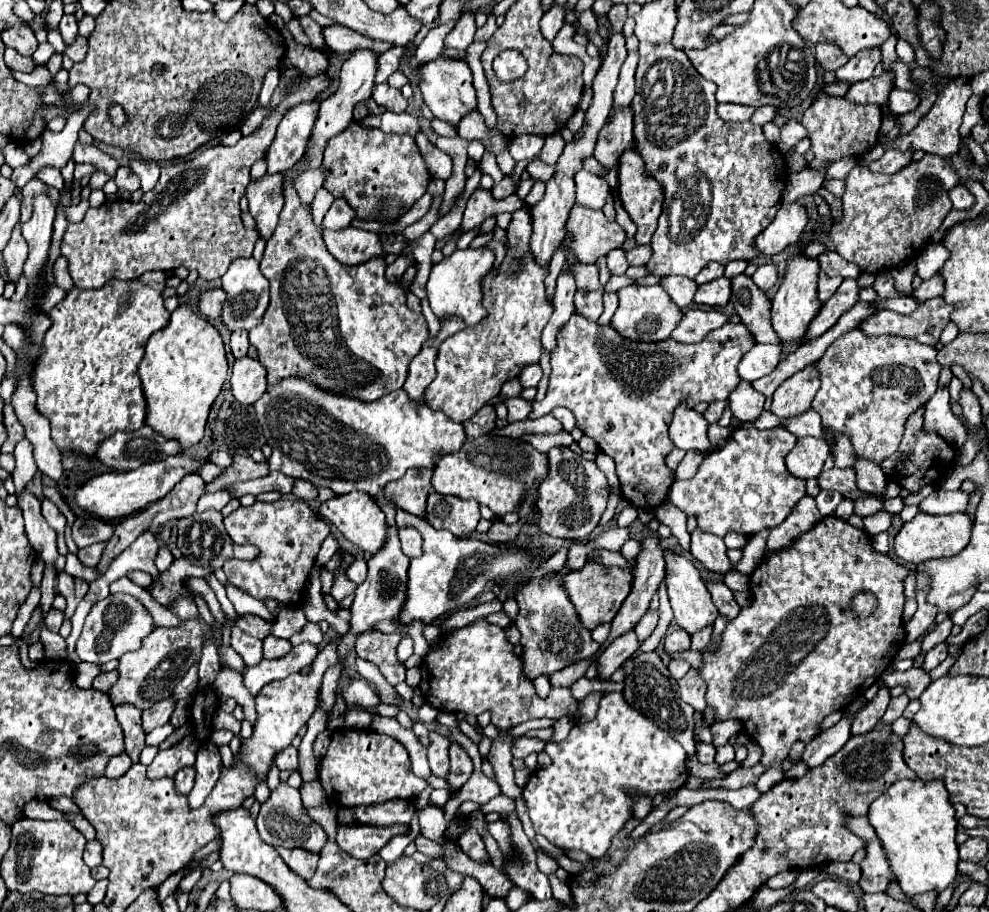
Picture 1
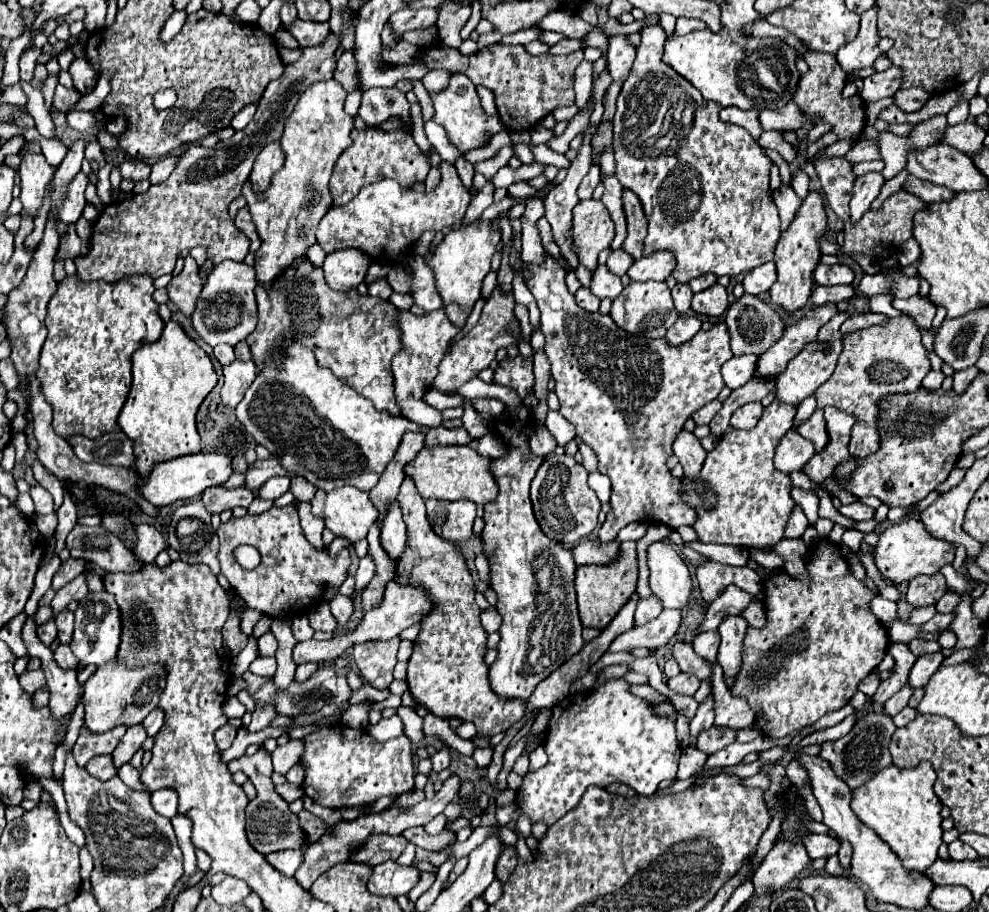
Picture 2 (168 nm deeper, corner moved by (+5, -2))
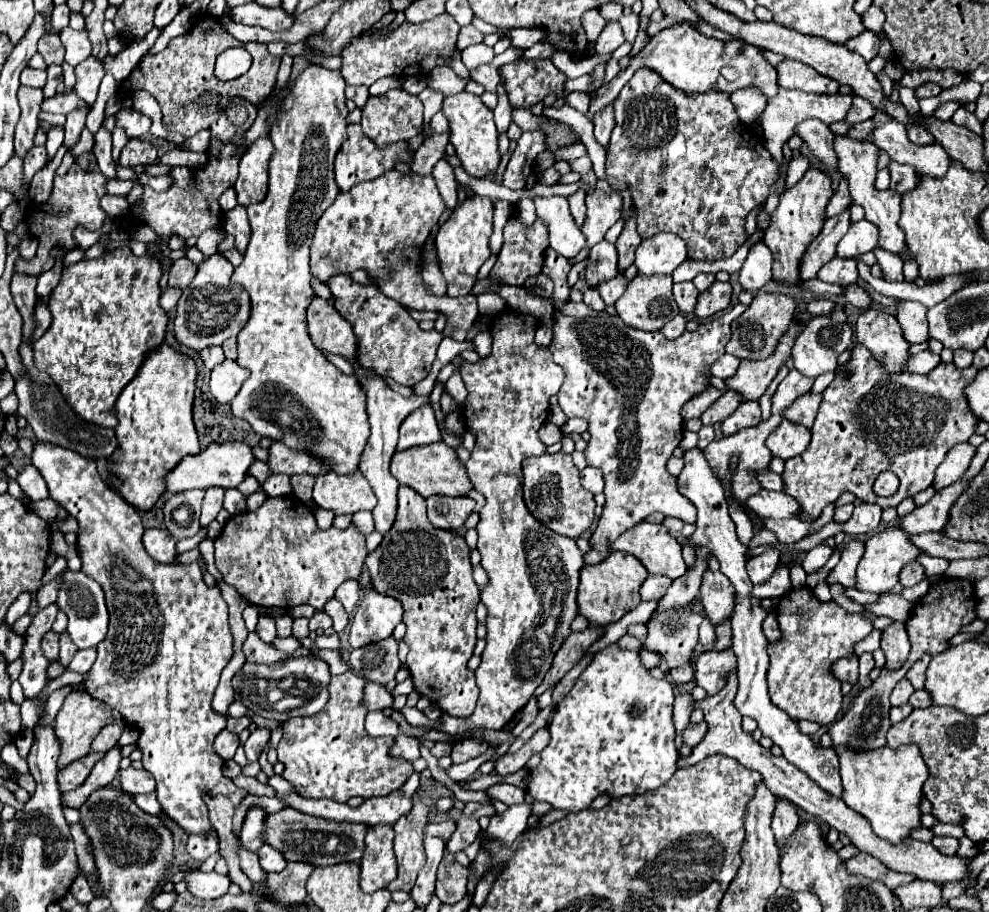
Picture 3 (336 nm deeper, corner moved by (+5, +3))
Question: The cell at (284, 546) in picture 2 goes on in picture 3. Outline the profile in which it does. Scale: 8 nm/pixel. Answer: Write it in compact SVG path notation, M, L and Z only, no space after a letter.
M267 497L257 511L233 515L215 539L215 565L223 575L223 581L233 585L241 597L259 607L291 609L309 603L315 609L323 609L343 581L359 577L365 557L365 537L353 525L345 531L335 527L321 531L315 525L313 511L293 497Z

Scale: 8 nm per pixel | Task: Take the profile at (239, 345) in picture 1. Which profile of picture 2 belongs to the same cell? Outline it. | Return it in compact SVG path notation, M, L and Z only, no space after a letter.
M219 344L219 346L215 346L215 348L213 348L213 354L215 354L215 358L219 360L221 366L227 366L227 364L231 364L231 362L235 360L233 346L227 346L227 344Z

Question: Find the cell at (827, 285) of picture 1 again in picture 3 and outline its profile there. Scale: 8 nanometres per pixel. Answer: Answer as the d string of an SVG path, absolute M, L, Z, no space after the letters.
M851 283L851 285L845 287L843 297L845 297L845 301L849 301L849 303L855 305L855 307L869 307L869 305L871 305L869 295L867 295L859 285L855 285L855 283Z

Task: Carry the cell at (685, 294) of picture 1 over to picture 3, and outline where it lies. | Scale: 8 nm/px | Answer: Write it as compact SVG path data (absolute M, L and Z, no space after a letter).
M675 283L673 295L683 313L693 313L693 307L695 307L697 295L699 295L699 291L695 291L693 283Z

